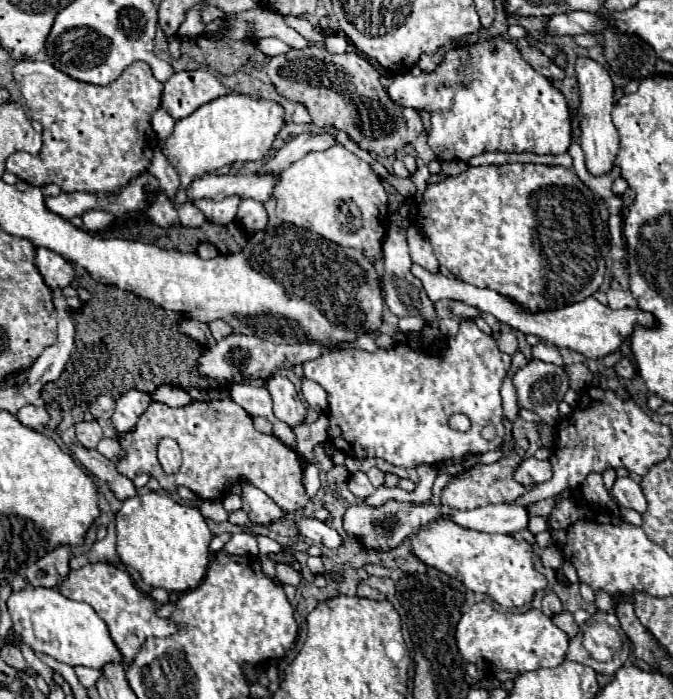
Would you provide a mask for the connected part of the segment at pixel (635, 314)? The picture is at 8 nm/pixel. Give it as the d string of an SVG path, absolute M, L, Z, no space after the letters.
M412 265L412 273L414 277L418 277L424 285L424 291L428 293L428 299L432 303L440 301L440 299L456 299L456 301L464 301L466 305L472 305L472 307L478 307L482 313L490 313L494 315L500 323L506 323L510 325L512 329L516 331L522 331L522 333L532 333L536 337L540 337L542 341L548 341L556 347L568 347L568 349L574 349L578 353L582 353L584 357L592 357L592 359L598 359L598 357L606 357L608 353L614 353L620 349L622 341L632 333L632 329L636 325L654 325L654 317L650 313L644 313L640 309L610 309L602 303L598 303L594 297L588 297L580 303L572 303L572 305L566 305L562 309L554 309L554 311L538 311L538 313L532 313L528 311L526 307L522 307L520 303L514 303L510 297L494 291L494 289L480 289L480 287L474 287L466 281L460 281L456 279L454 275L444 275L444 273L432 273L432 271L426 271L424 267Z

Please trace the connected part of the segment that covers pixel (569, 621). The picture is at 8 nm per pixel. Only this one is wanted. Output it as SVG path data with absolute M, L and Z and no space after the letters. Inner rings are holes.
M564 609L562 613L558 613L558 615L554 615L552 621L554 621L562 631L566 631L570 639L578 633L578 623L574 621L574 615L572 615L570 611L566 611L566 609Z

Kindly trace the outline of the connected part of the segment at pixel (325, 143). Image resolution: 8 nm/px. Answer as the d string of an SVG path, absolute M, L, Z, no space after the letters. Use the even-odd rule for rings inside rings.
M302 133L302 135L294 137L292 141L288 141L280 151L276 151L276 155L272 159L268 159L268 163L264 167L260 167L260 171L280 173L286 167L290 167L294 161L302 159L306 153L326 151L336 143L338 141L330 133Z

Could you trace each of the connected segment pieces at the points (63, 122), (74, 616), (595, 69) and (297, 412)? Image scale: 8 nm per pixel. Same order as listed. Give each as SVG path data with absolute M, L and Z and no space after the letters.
M18 61L14 79L22 87L28 115L44 127L44 145L38 157L22 151L12 153L6 159L8 173L36 187L54 183L64 193L90 191L118 195L134 175L142 175L148 169L158 143L150 115L160 105L162 83L154 79L146 63L132 63L106 87L76 81L46 61Z
M26 587L22 591L14 591L8 597L6 605L14 623L14 633L18 633L20 639L34 653L46 653L70 667L84 665L94 669L100 669L104 663L122 659L108 633L106 623L96 615L96 611L88 603L66 599L56 589Z
M578 57L576 61L576 79L580 85L580 111L582 111L582 137L580 145L586 155L586 167L594 175L608 173L614 165L614 157L618 153L618 133L612 125L612 109L614 109L614 83L610 73L590 57Z
M272 375L266 381L266 389L270 391L270 397L274 401L274 415L288 423L290 427L300 425L306 417L306 407L304 403L298 399L296 387L292 385L292 381L284 375Z

